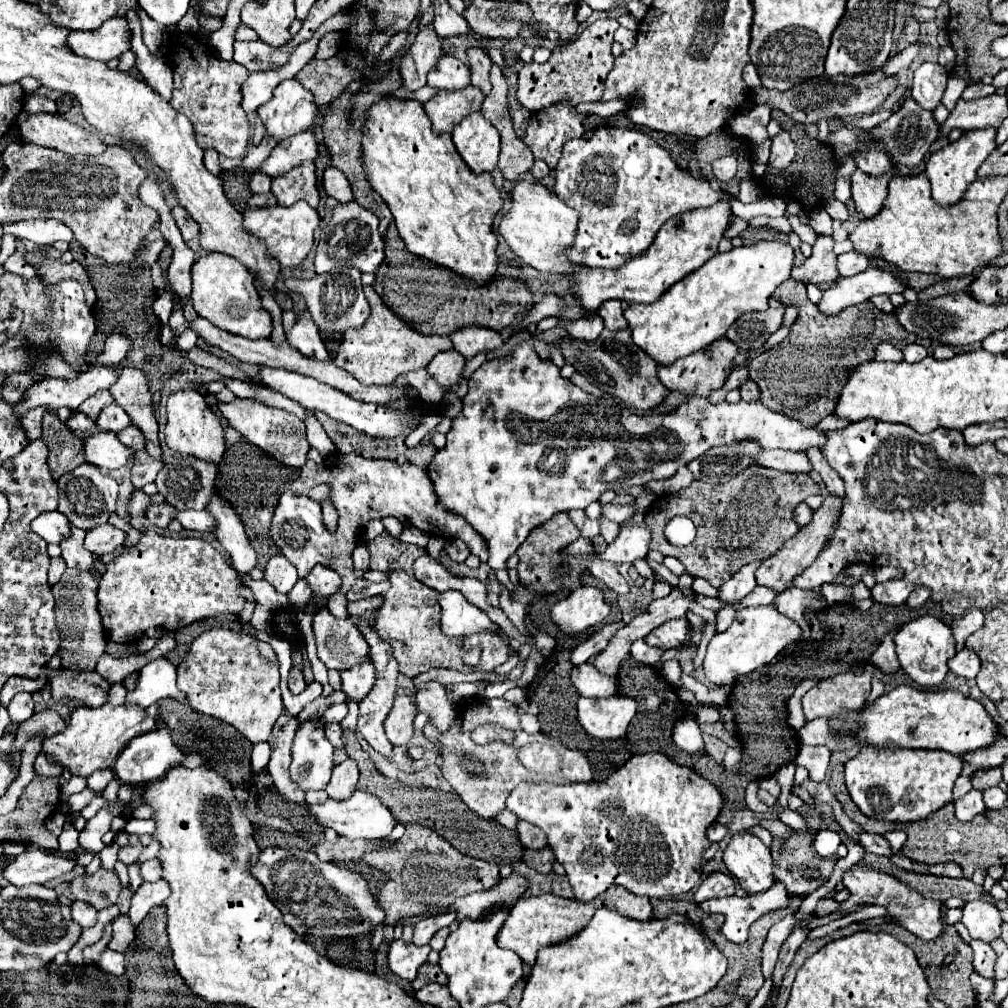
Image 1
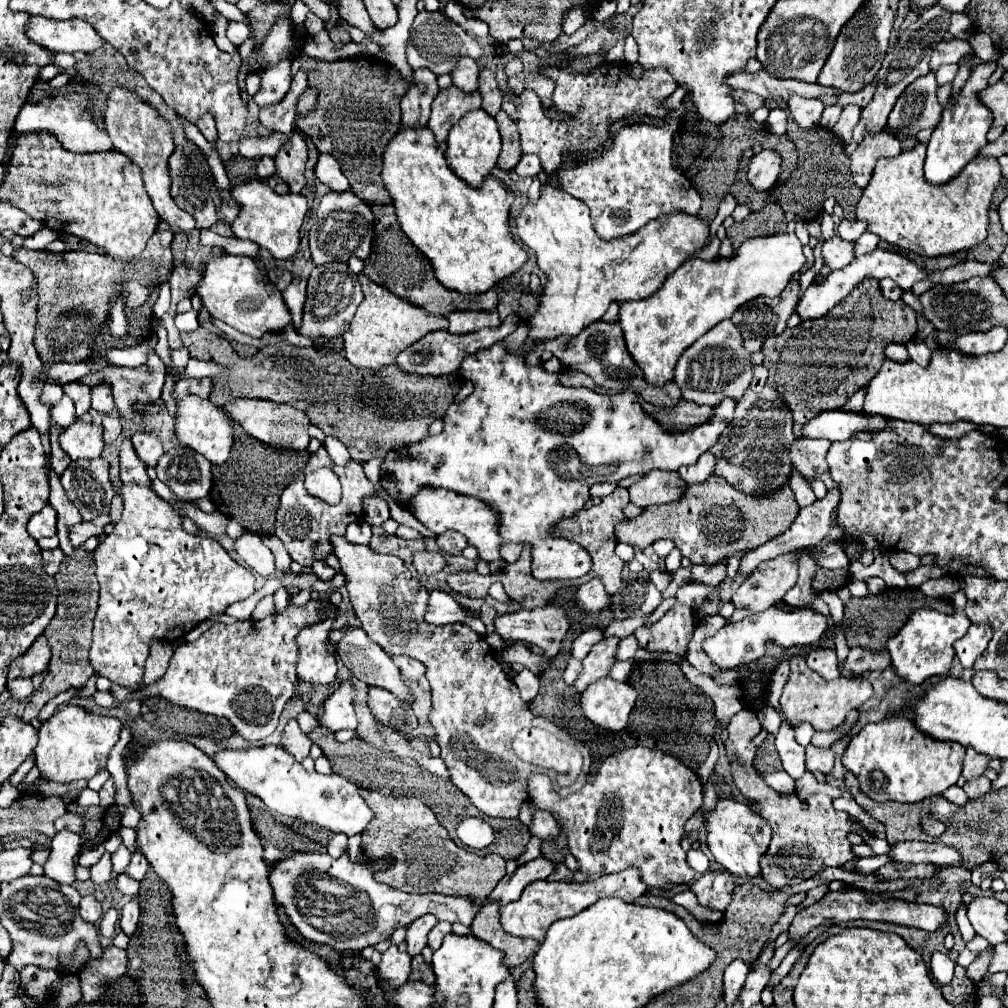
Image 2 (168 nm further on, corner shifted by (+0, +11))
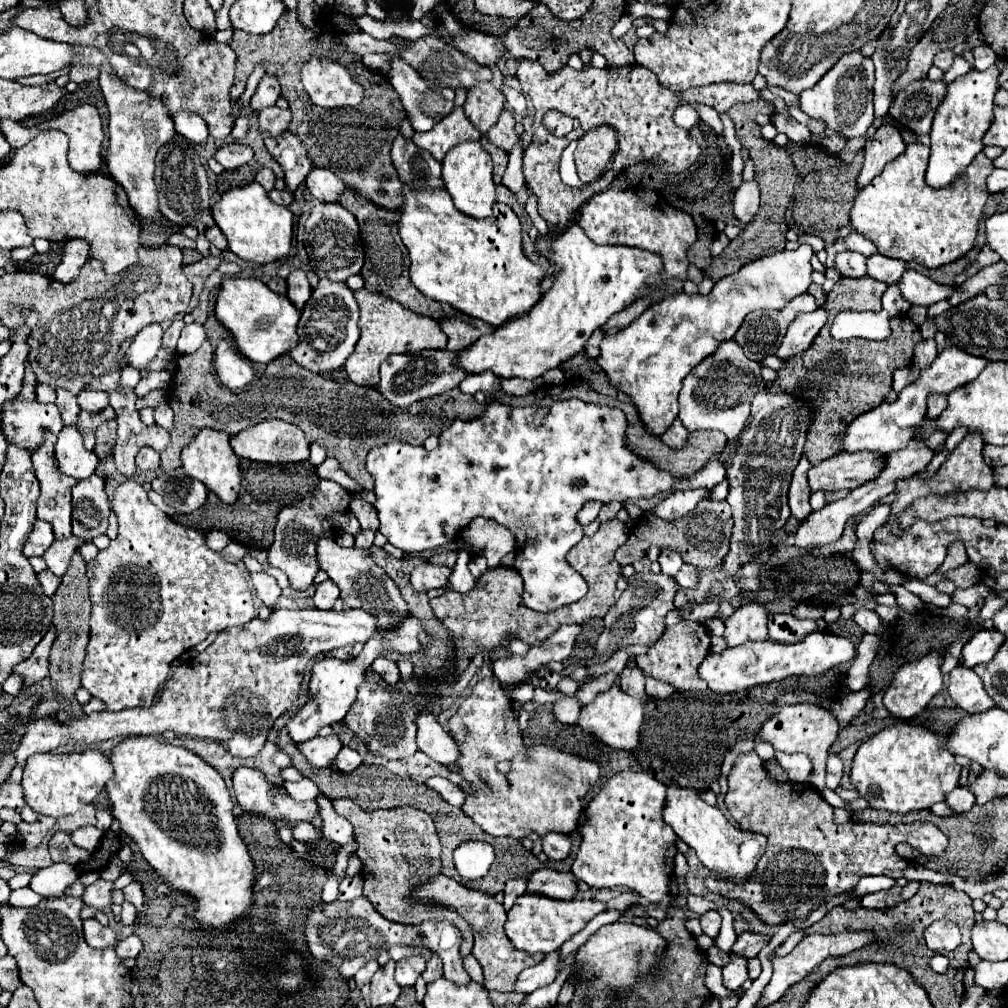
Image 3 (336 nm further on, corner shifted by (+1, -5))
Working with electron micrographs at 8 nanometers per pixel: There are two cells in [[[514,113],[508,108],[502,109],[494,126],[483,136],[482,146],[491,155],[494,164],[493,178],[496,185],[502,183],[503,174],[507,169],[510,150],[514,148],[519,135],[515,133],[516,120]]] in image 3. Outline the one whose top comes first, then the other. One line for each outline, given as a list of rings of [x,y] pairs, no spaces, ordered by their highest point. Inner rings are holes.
[[[508,108],[502,109],[500,116],[494,126],[489,128],[489,131],[483,136],[485,142],[495,144],[498,148],[504,148],[506,153],[510,153],[510,150],[514,148],[517,141],[519,141],[519,135],[515,133],[516,120],[513,118],[514,113]]]
[[[483,141],[482,146],[484,150],[491,155],[494,164],[493,178],[496,185],[502,183],[503,174],[507,169],[509,161],[509,153],[506,153],[504,148],[498,148],[495,144]]]

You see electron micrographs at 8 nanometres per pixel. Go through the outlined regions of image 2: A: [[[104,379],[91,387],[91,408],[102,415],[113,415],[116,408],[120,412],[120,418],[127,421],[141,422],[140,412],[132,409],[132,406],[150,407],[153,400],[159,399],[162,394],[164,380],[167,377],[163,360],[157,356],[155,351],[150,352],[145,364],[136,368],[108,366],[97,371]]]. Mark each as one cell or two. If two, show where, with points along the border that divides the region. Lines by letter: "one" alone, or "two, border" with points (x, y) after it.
A: two, border (104, 382), (110, 386), (115, 406)

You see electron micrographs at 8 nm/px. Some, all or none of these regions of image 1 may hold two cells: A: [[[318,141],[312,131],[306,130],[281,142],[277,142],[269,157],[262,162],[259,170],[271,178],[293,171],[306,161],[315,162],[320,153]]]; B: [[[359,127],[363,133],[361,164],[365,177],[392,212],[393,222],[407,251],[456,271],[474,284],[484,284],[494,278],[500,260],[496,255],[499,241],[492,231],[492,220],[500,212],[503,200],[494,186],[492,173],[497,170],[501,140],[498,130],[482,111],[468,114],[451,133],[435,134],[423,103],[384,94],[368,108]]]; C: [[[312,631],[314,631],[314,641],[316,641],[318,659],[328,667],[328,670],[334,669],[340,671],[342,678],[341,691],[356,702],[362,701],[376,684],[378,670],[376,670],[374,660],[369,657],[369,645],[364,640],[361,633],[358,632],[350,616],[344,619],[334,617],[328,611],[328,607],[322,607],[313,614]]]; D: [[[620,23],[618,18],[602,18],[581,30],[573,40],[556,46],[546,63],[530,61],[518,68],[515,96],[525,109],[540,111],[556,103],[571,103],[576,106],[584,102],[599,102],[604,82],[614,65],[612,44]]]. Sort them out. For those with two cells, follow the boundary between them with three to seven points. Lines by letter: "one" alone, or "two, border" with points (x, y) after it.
A: one
B: two, border (451, 133), (451, 140), (463, 162), (473, 172), (489, 171), (491, 173)
C: two, border (368, 657), (354, 665), (340, 672)
D: one

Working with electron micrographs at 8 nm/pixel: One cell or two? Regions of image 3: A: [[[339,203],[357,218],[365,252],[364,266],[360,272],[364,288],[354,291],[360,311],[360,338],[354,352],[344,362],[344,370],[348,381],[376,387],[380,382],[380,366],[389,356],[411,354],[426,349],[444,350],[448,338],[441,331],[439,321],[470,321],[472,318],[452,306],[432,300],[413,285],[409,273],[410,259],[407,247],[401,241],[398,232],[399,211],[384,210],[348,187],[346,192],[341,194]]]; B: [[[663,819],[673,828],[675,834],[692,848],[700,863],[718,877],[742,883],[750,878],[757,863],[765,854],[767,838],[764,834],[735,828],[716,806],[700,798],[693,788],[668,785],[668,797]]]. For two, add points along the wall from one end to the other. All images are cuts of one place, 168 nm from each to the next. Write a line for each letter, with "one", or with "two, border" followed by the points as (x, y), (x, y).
A: two, border (364, 288), (396, 299), (407, 309), (416, 313), (423, 313), (438, 321)
B: one

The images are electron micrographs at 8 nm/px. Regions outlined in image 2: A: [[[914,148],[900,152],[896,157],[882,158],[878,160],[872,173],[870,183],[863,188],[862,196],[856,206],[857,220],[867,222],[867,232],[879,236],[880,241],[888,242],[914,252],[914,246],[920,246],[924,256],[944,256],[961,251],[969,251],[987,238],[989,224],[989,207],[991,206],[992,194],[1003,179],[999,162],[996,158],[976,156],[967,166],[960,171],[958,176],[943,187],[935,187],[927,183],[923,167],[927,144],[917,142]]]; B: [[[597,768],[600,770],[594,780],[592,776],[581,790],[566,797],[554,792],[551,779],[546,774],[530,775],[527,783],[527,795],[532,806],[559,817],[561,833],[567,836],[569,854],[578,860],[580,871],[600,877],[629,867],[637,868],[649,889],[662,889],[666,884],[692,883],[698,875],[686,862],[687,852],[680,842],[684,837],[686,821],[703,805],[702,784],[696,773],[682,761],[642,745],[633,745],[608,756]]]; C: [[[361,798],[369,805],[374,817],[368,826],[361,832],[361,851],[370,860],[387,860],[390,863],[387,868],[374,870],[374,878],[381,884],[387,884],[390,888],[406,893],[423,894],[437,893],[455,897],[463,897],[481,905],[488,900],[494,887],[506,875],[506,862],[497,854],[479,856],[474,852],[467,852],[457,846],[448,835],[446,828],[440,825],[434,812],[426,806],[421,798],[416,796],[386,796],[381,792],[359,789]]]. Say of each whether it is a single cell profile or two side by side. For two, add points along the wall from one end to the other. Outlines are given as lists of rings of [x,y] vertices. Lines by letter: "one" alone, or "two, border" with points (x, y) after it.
A: one
B: one
C: one

